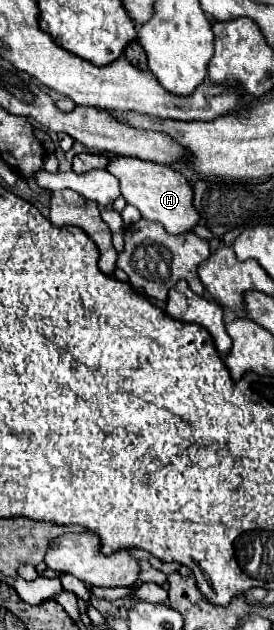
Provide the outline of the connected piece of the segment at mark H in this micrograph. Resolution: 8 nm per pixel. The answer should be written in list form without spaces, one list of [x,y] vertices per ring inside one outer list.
[[[136,157],[112,159],[108,171],[120,179],[122,197],[126,199],[126,203],[138,207],[142,219],[162,223],[168,233],[190,233],[192,227],[200,223],[200,215],[192,205],[192,187],[180,171]]]

